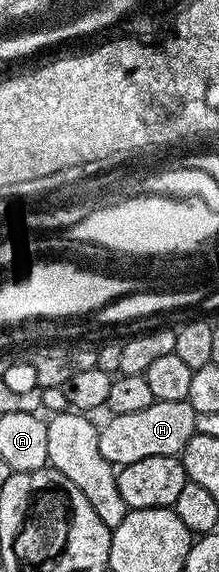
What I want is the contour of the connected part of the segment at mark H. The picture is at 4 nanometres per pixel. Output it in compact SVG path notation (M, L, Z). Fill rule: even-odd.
M155 401L148 405L148 409L110 415L107 420L98 432L100 453L104 453L106 460L115 465L140 461L143 457L181 456L184 445L188 445L198 425L198 416L189 401Z

